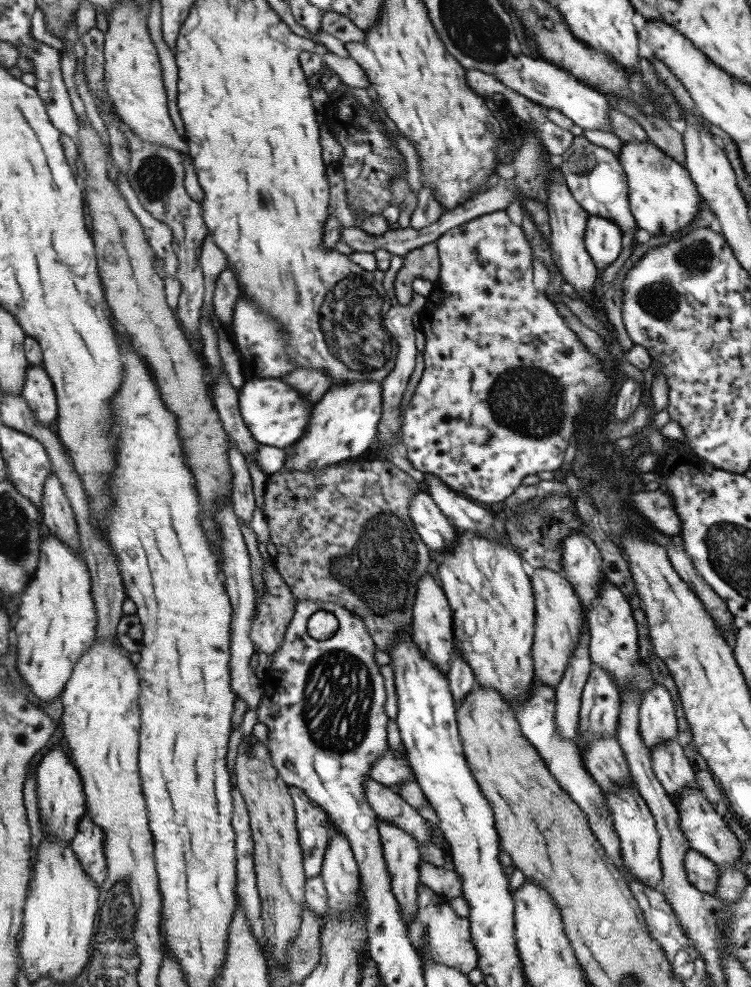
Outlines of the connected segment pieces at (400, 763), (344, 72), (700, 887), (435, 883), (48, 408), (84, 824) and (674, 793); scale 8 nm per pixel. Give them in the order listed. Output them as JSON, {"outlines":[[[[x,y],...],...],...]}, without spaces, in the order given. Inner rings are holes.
{"outlines":[[[[388,748],[388,751],[373,764],[368,777],[391,787],[395,791],[397,791],[398,784],[401,784],[403,781],[410,781],[412,786],[414,786],[414,776],[409,766],[409,759],[406,756],[405,749],[403,751],[401,759],[401,757],[393,753],[393,750]]],[[[331,52],[321,57],[323,64],[327,64],[332,69],[332,75],[343,84],[372,91],[372,84],[365,70],[353,58],[343,58]]],[[[693,849],[685,851],[683,859],[687,880],[699,892],[713,895],[718,885],[718,868]]],[[[425,861],[417,863],[418,879],[433,892],[454,899],[460,896],[460,879],[454,869],[437,868]]],[[[30,364],[22,395],[42,424],[53,424],[59,419],[59,400],[56,388],[44,366]]],[[[87,815],[80,822],[80,831],[72,840],[72,849],[77,853],[85,872],[98,886],[108,879],[108,860],[105,856],[105,833]]],[[[675,739],[656,744],[649,754],[653,774],[672,802],[684,788],[697,787],[692,766]]]]}

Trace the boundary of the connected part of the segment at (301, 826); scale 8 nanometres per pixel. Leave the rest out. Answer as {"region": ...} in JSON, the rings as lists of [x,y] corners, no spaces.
{"region":[[[290,785],[290,792],[296,806],[296,823],[304,849],[305,872],[308,878],[316,878],[324,870],[325,855],[337,826],[332,816],[302,788]]]}

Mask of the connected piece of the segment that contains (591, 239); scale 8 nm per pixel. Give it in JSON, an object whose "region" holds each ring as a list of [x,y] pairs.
{"region":[[[588,215],[583,246],[598,268],[609,266],[621,252],[624,242],[620,228],[608,218]]]}

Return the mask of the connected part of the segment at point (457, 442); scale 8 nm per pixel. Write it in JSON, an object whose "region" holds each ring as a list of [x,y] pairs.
{"region":[[[505,210],[485,213],[450,228],[434,243],[438,254],[439,272],[437,280],[432,283],[432,292],[425,297],[424,305],[416,310],[424,367],[404,412],[403,441],[407,445],[409,462],[415,470],[430,472],[433,476],[440,477],[449,488],[467,498],[485,503],[501,502],[521,485],[524,476],[537,474],[542,470],[553,472],[560,467],[567,439],[572,436],[573,430],[577,430],[576,416],[582,414],[582,410],[590,410],[595,416],[595,412],[603,408],[607,394],[613,390],[619,376],[587,351],[575,334],[565,327],[553,303],[535,288],[529,243],[525,240],[521,228],[509,221]]]}

